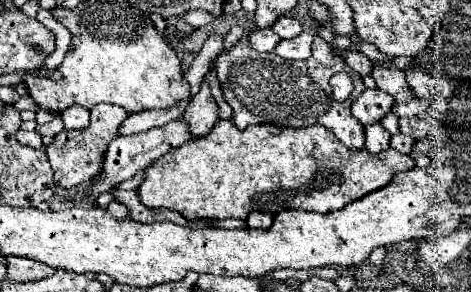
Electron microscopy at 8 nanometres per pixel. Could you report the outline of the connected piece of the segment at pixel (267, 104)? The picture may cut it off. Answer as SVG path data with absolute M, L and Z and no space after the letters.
M247 34L233 46L231 52L217 58L217 78L225 96L225 102L233 110L233 124L245 130L251 124L275 124L275 126L311 126L321 124L329 128L347 148L359 150L365 144L363 124L351 114L351 100L365 90L363 80L355 78L355 92L343 102L333 100L329 78L335 72L353 72L345 60L333 56L331 46L317 36L313 40L313 56L309 60L285 60L273 52L261 56L249 46Z

